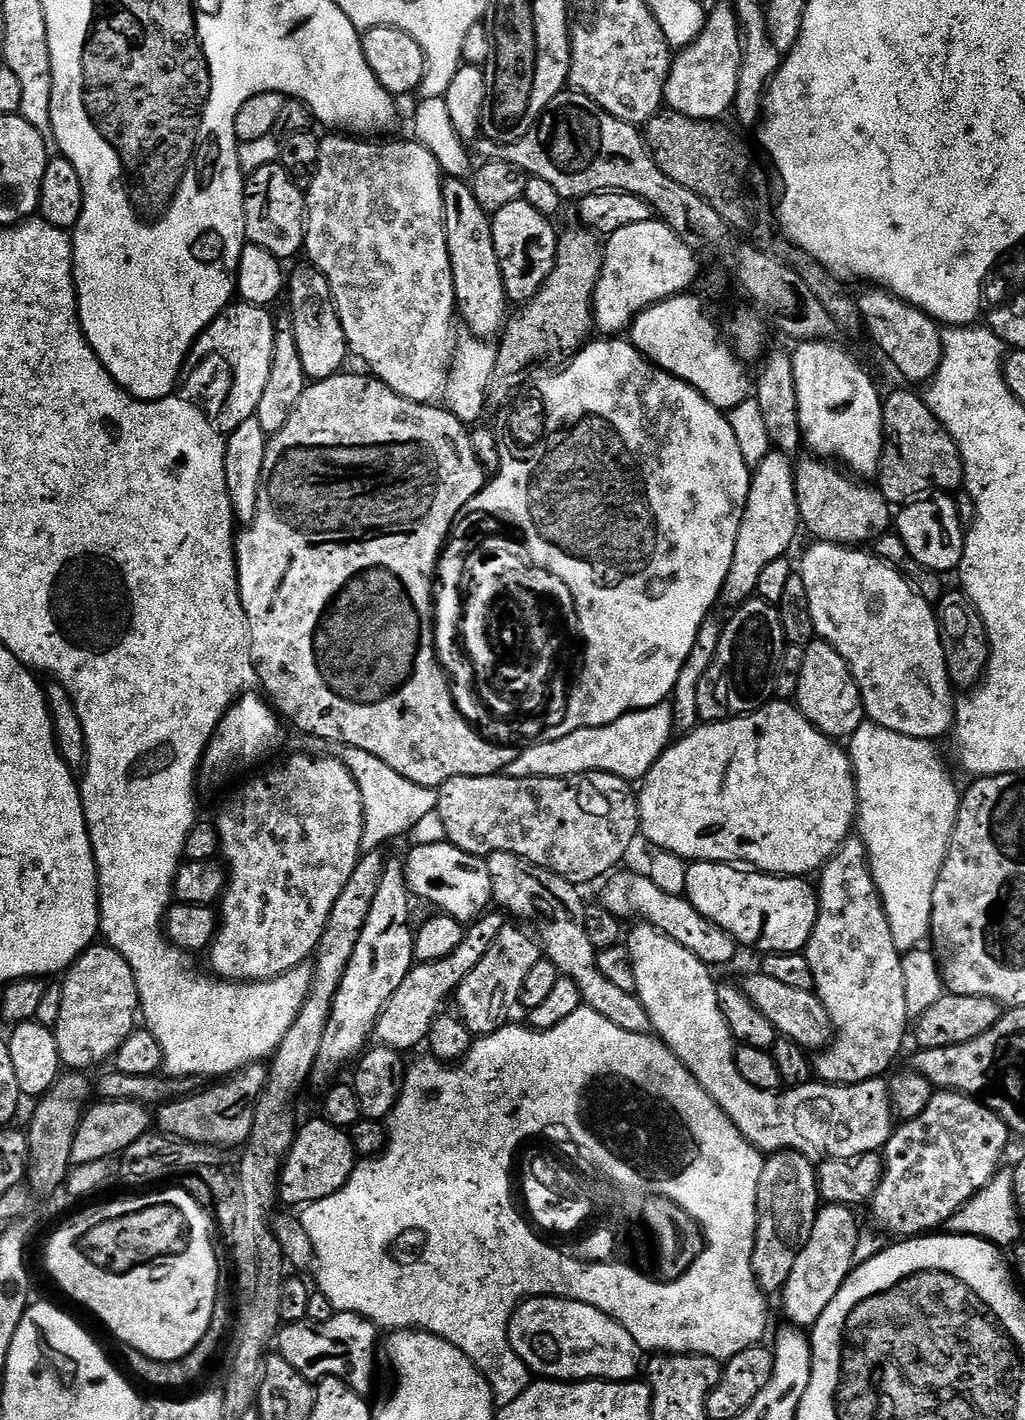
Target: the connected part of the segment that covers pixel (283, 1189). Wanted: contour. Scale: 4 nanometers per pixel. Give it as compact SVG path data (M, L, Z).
M323 1118L312 1120L309 1124L299 1125L296 1141L288 1152L288 1158L284 1161L284 1168L280 1172L279 1199L288 1204L300 1204L307 1206L318 1202L322 1198L330 1198L350 1178L350 1174L356 1169L358 1157L352 1137L343 1128L336 1128Z

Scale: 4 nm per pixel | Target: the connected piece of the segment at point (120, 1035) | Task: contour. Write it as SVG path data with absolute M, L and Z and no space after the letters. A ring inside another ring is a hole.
M104 942L87 948L74 961L62 980L62 1010L58 1013L58 1022L54 1029L61 1065L68 1070L89 1070L88 1068L102 1063L103 1060L111 1061L122 1042L126 1042L131 1032L137 1031L139 1012L138 986L134 982L134 970L130 970L126 958L122 958L118 950L109 948Z

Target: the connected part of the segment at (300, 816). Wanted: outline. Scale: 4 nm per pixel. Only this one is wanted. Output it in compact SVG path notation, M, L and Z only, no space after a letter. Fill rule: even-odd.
M292 756L289 760L274 765L265 776L256 776L253 780L246 781L244 788L238 789L225 802L220 817L215 817L214 823L220 835L220 851L228 873L228 886L218 904L218 927L210 949L213 968L211 971L221 980L237 982L273 980L311 961L326 930L330 910L334 910L334 902L338 902L338 894L342 894L342 886L350 882L350 874L354 874L356 864L362 855L360 843L364 829L364 807L353 769L349 765L347 768L342 761L335 760L332 756Z

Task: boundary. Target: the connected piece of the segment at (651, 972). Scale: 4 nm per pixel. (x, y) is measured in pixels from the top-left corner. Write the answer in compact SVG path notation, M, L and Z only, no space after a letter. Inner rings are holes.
M643 922L637 923L637 928L632 933L627 933L626 945L629 954L632 955L633 974L636 979L636 995L640 997L642 1006L646 1010L646 1014L650 1014L650 1022L652 1023L652 1032L659 1039L664 1041L664 1045L677 1056L686 1066L686 1070L693 1076L695 1080L702 1086L702 1090L706 1090L706 1094L710 1094L710 1098L714 1098L714 1102L728 1117L734 1122L734 1126L738 1126L740 1133L744 1135L760 1151L761 1154L771 1154L773 1152L801 1152L803 1156L811 1158L813 1161L819 1162L825 1158L854 1158L854 1154L866 1154L867 1152L880 1152L888 1139L892 1137L894 1131L894 1113L892 1111L892 1099L888 1093L887 1083L883 1079L864 1080L860 1084L826 1084L823 1082L813 1082L802 1086L801 1088L790 1088L787 1090L777 1090L775 1092L763 1092L758 1090L758 1086L750 1086L750 1082L746 1082L746 1078L742 1078L742 1074L736 1065L736 1049L738 1047L735 1040L732 1039L732 1031L730 1026L726 1026L726 1018L722 1018L722 1010L718 1010L718 994L716 986L717 977L712 977L713 969L709 965L704 964L694 954L690 954L690 950L686 950L682 946L678 946L678 942L674 942L674 938L670 938L666 934L662 934L655 928L653 924Z

